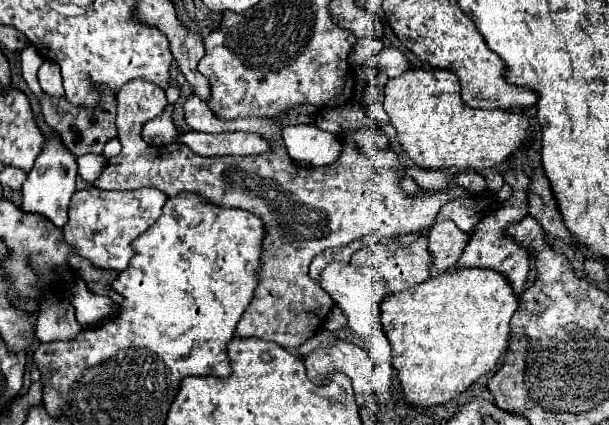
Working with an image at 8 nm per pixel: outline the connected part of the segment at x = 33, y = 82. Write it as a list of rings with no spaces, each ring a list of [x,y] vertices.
[[[31,45],[24,49],[20,54],[22,77],[36,99],[40,99],[44,92],[40,87],[37,72],[44,62],[44,58]]]

